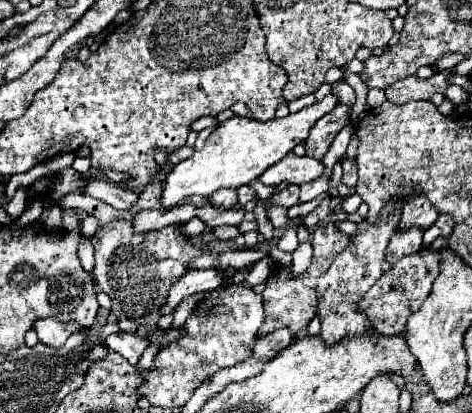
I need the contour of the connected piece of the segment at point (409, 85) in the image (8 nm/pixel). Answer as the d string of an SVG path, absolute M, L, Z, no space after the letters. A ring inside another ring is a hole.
M451 71L435 73L429 79L419 79L417 75L411 75L407 79L395 81L393 85L389 85L385 89L387 101L403 105L403 103L409 103L413 99L429 99L435 93L445 93L445 89L449 85L447 75L451 75Z

